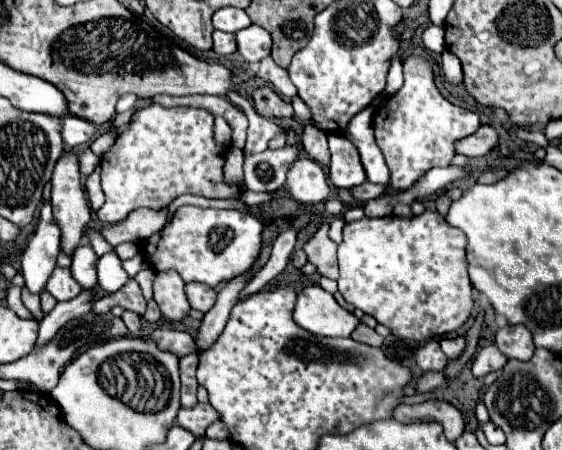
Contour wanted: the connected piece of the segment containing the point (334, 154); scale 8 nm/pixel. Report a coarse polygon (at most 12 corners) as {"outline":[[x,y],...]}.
{"outline":[[329,133],[329,179],[351,189],[367,179],[357,147]]}

